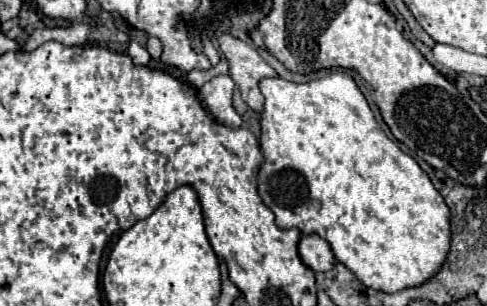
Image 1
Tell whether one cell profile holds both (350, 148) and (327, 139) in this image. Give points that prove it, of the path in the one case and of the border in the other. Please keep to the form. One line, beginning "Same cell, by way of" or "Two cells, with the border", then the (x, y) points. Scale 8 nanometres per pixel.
Same cell, by way of (338, 144)

